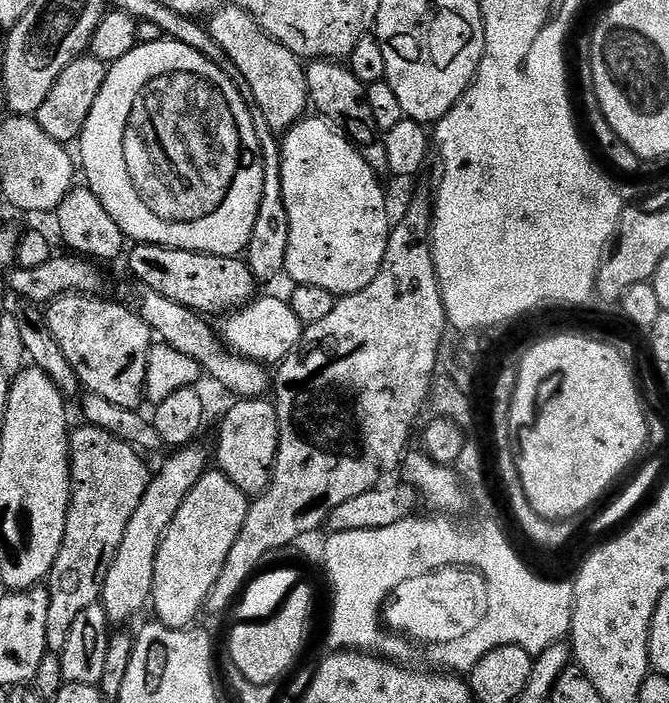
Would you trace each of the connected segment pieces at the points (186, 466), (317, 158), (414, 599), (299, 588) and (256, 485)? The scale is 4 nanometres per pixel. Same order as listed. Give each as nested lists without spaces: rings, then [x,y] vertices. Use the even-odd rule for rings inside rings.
[[[180,446],[164,465],[154,479],[148,483],[146,494],[142,494],[142,502],[138,502],[138,510],[130,518],[130,526],[126,526],[126,534],[122,538],[122,546],[118,546],[118,554],[110,562],[110,570],[106,574],[106,582],[102,586],[99,603],[106,610],[109,625],[124,626],[145,607],[149,607],[154,586],[154,562],[158,558],[158,546],[162,546],[162,538],[166,530],[170,530],[170,522],[197,482],[209,471],[210,456],[197,446]]]
[[[319,114],[309,115],[300,120],[293,128],[283,133],[284,148],[279,149],[280,173],[282,174],[282,194],[286,202],[286,214],[290,218],[290,242],[284,259],[284,270],[287,279],[292,279],[293,285],[305,284],[306,286],[322,286],[322,290],[330,290],[337,296],[349,296],[374,282],[374,278],[380,273],[382,258],[386,258],[386,242],[390,231],[390,219],[388,220],[388,196],[380,185],[374,169],[368,165],[368,160],[363,156],[361,149],[337,125],[331,120],[324,119]]]
[[[453,566],[438,568],[410,582],[402,582],[402,586],[396,588],[394,595],[384,605],[382,620],[393,633],[425,640],[431,646],[451,646],[456,640],[473,635],[485,623],[487,606],[488,596],[482,573]],[[464,606],[469,610],[466,614],[463,613]]]
[[[301,582],[293,588],[288,599],[278,611],[262,620],[237,623],[237,628],[228,636],[230,664],[254,684],[275,684],[296,664],[304,639],[308,636],[308,623],[312,620],[312,588]]]
[[[240,398],[224,416],[220,424],[220,437],[216,440],[214,464],[226,473],[230,482],[238,486],[249,497],[260,496],[272,480],[272,467],[276,464],[280,445],[280,427],[275,403],[268,398]]]

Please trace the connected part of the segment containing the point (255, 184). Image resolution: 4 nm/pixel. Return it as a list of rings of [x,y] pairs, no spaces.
[[[165,38],[158,42],[150,42],[149,44],[137,43],[136,48],[130,50],[130,54],[126,54],[126,58],[118,58],[118,62],[114,62],[110,65],[108,73],[106,74],[106,82],[102,82],[102,90],[98,90],[98,98],[94,102],[94,110],[90,110],[90,118],[86,122],[84,131],[80,134],[78,141],[80,156],[78,152],[78,160],[82,165],[83,179],[84,176],[88,179],[85,180],[87,187],[92,189],[92,193],[98,198],[98,202],[102,202],[102,206],[106,206],[106,214],[110,214],[110,218],[114,218],[114,222],[118,222],[118,226],[124,231],[125,237],[127,237],[129,241],[135,242],[137,245],[157,244],[160,247],[177,248],[180,251],[205,252],[206,254],[214,254],[215,256],[240,256],[248,247],[250,234],[254,230],[254,218],[258,218],[258,206],[262,202],[266,148],[260,145],[260,135],[262,135],[261,129],[254,126],[254,118],[250,114],[250,110],[246,106],[242,94],[238,94],[234,82],[230,82],[230,78],[226,74],[222,74],[222,70],[218,70],[218,66],[214,66],[214,62],[210,62],[210,58],[198,54],[198,50],[194,50],[190,46],[186,46],[177,40]]]

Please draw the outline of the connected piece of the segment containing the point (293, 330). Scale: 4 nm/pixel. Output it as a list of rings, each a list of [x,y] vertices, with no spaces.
[[[262,296],[253,299],[225,319],[228,321],[224,324],[224,332],[222,328],[222,339],[232,351],[247,360],[256,360],[265,366],[276,366],[300,347],[300,339],[304,337],[306,325],[300,321],[298,314],[294,314],[287,299]]]

